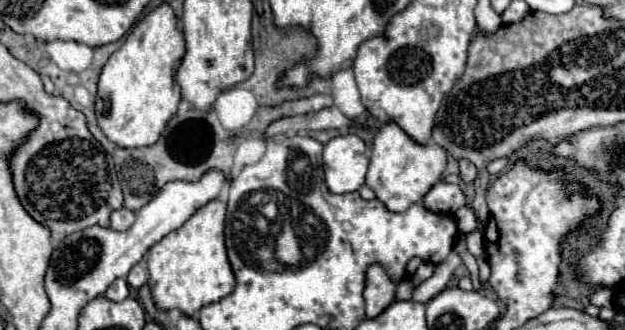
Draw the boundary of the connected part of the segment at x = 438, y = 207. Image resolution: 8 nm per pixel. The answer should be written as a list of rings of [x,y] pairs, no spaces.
[[[439,181],[429,189],[429,193],[421,201],[425,209],[433,213],[453,213],[465,205],[465,195],[461,193],[459,185],[449,185]]]

